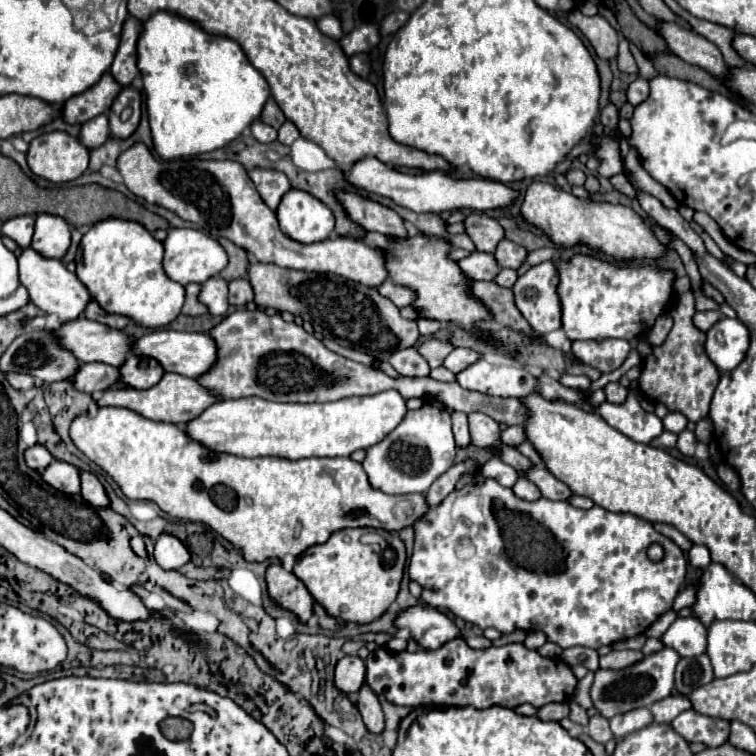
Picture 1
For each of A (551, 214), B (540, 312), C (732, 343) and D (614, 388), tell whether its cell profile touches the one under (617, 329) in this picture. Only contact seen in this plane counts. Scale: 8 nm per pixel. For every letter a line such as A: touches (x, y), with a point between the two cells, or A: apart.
A: touches (615, 259)
B: touches (557, 293)
C: apart
D: apart

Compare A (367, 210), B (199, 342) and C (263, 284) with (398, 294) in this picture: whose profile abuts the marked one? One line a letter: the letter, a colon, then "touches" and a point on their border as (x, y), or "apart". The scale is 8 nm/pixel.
A: apart
B: apart
C: touches (388, 299)

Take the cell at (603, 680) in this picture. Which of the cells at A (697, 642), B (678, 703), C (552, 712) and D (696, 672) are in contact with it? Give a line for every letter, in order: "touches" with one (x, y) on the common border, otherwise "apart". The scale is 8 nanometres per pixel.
A: touches (673, 649)
B: touches (659, 699)
C: apart
D: touches (674, 672)

